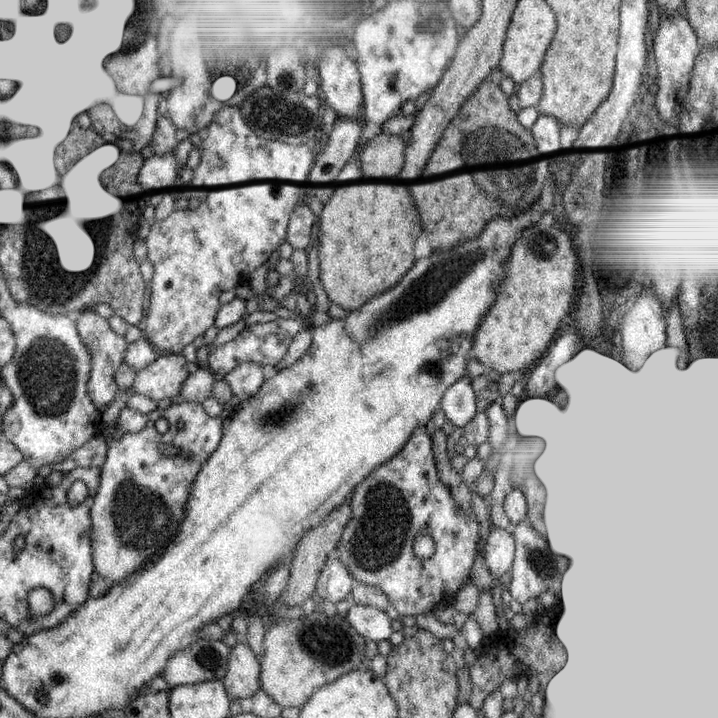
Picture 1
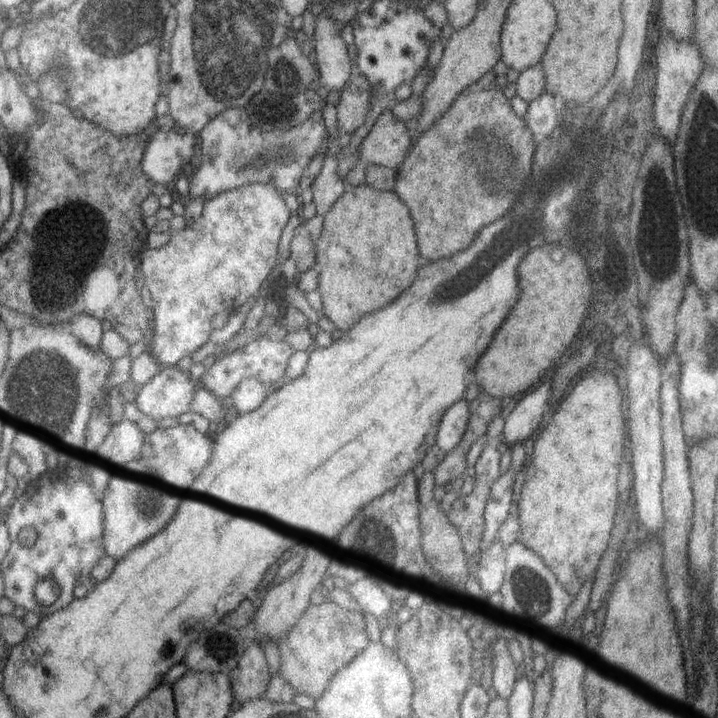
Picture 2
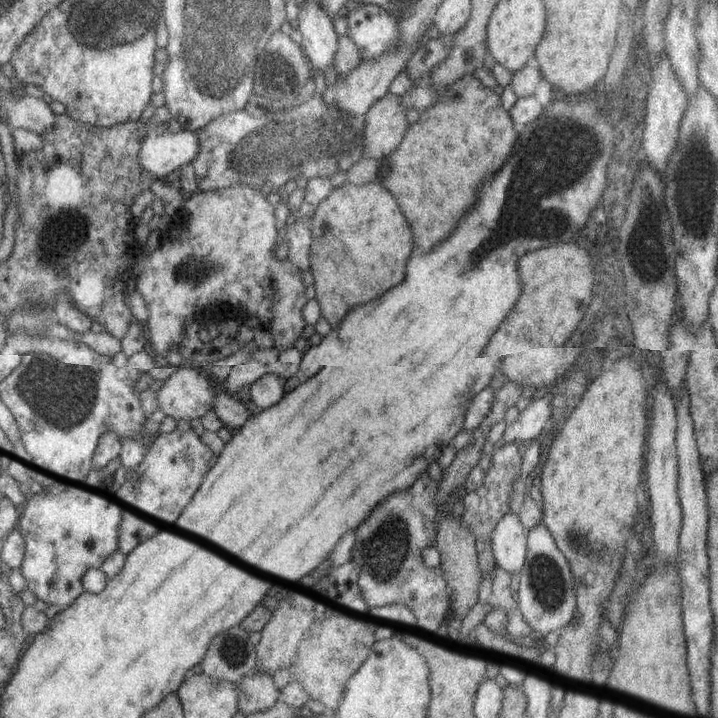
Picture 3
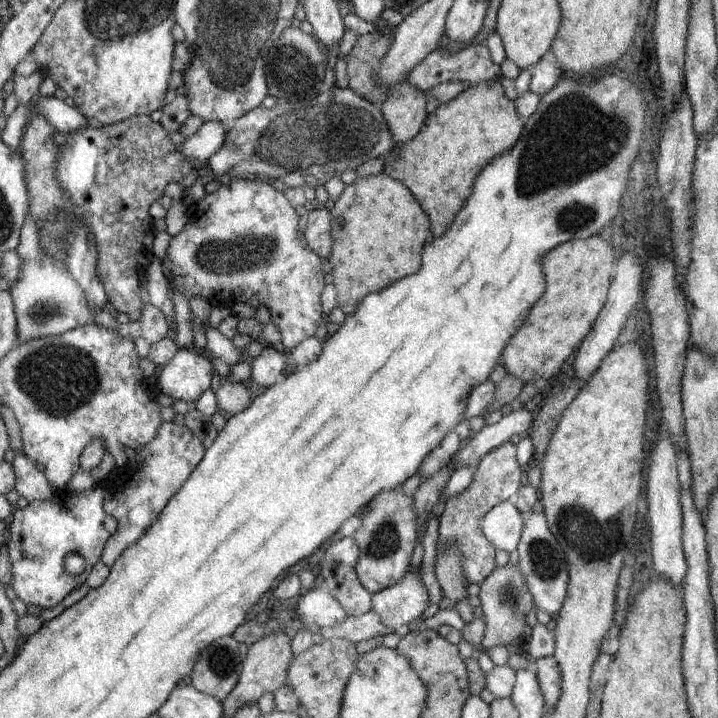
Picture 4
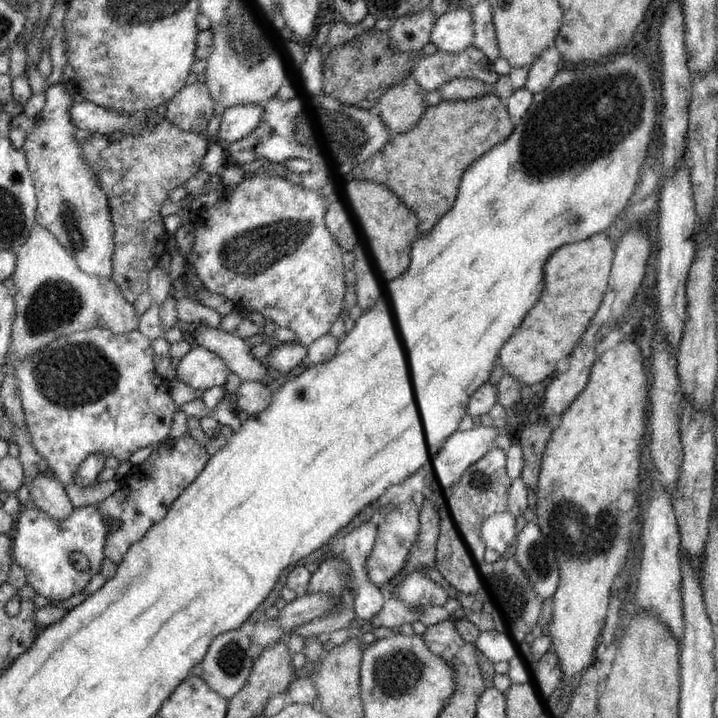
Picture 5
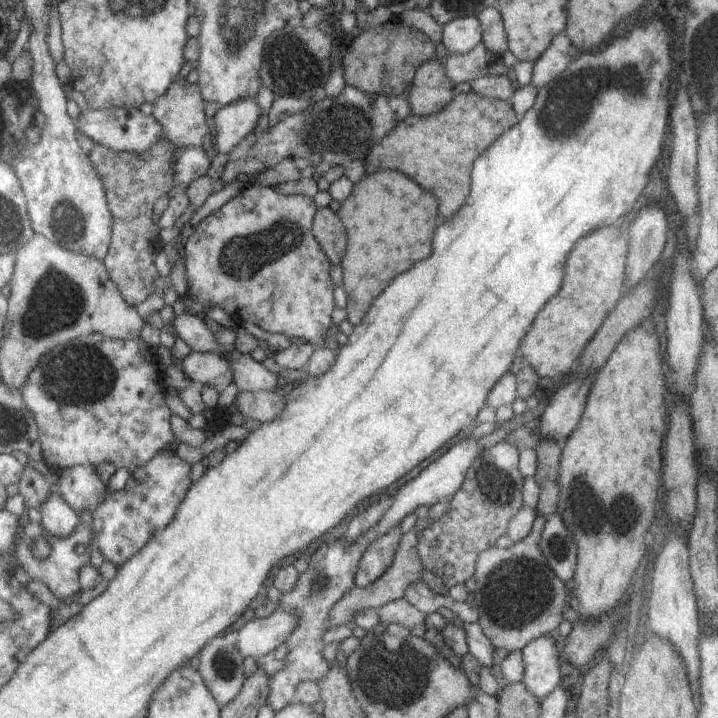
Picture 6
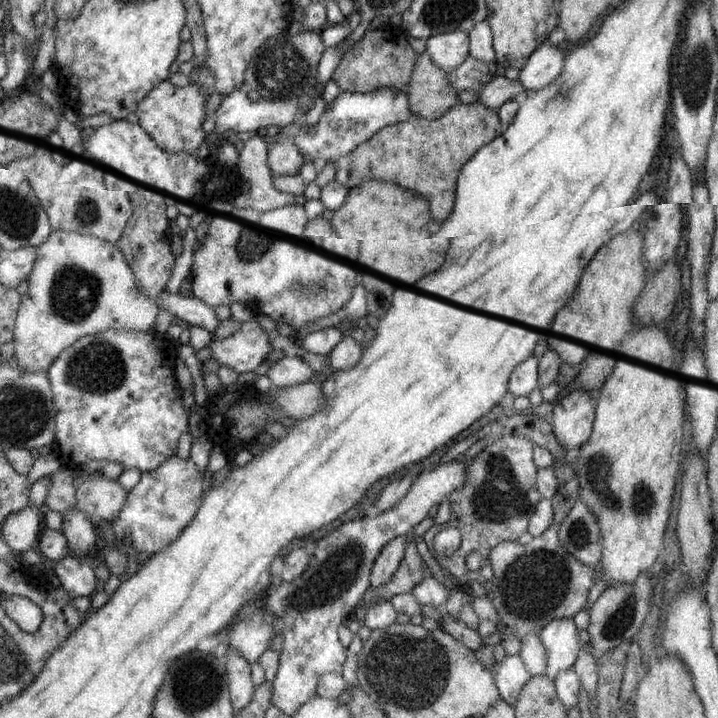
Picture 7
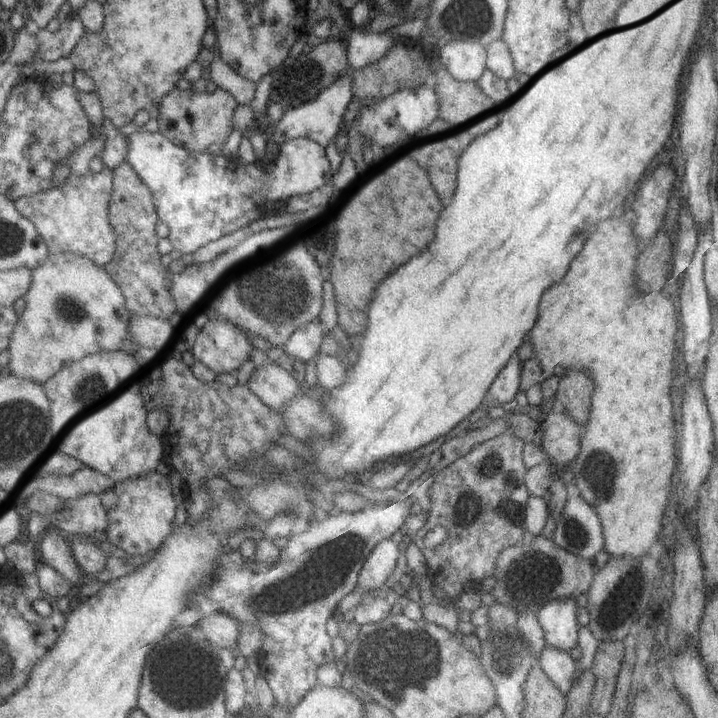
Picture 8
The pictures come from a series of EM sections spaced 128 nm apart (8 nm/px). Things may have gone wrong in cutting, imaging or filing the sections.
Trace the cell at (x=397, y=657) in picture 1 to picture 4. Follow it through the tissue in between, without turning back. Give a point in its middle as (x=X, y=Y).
(x=438, y=661)

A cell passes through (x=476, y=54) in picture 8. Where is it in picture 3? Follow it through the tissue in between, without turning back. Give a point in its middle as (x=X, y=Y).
(x=455, y=13)

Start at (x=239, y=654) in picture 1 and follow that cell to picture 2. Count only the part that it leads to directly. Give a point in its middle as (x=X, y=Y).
(x=251, y=680)

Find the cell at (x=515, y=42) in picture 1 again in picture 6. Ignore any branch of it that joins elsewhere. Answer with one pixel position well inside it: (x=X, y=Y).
(x=533, y=10)

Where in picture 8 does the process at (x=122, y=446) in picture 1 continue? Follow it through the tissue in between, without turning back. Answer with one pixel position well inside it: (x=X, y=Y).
(x=141, y=523)

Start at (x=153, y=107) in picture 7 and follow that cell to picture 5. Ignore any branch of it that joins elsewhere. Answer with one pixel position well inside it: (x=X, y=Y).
(x=191, y=108)

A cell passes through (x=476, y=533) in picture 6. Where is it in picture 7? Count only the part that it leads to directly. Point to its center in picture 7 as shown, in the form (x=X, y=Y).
(x=497, y=503)

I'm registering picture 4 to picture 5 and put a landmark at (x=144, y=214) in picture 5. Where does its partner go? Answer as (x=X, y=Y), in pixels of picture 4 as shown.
(x=135, y=218)

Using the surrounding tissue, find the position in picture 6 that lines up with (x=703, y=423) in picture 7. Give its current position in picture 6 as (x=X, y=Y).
(x=688, y=436)

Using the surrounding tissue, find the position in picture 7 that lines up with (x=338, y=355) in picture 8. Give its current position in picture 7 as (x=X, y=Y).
(x=367, y=348)

